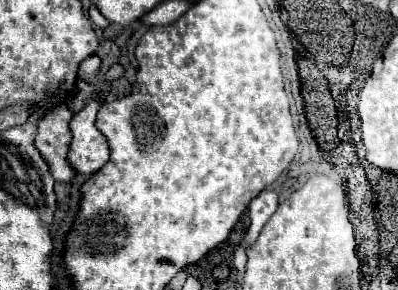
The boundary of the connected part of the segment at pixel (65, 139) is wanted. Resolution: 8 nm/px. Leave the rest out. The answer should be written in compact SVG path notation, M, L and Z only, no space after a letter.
M64 105L50 109L40 121L38 121L38 135L36 135L36 147L46 159L50 173L54 181L72 185L76 171L70 169L70 163L66 163L66 151L70 149L70 119L74 117L74 111L66 109Z

